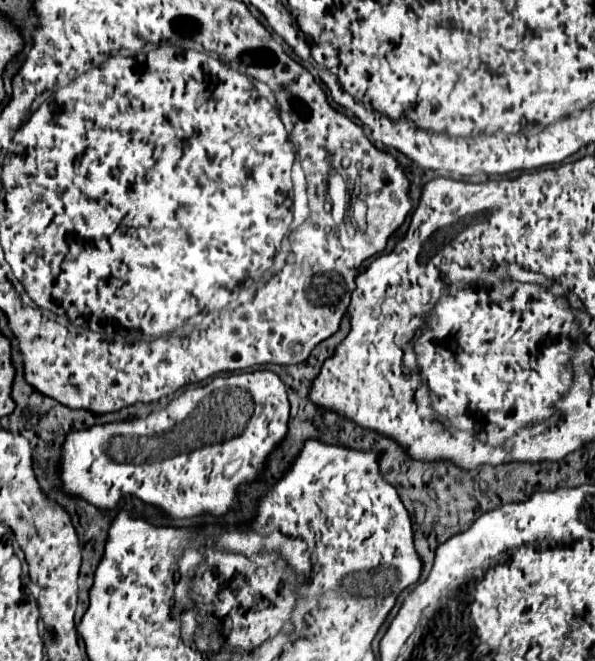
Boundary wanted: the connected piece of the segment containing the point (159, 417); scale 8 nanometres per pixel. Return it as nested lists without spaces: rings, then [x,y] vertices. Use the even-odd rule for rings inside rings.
[[[272,371],[216,377],[206,387],[188,389],[146,419],[94,425],[70,433],[64,443],[60,479],[64,491],[72,491],[72,495],[80,495],[100,509],[114,509],[122,497],[136,495],[144,503],[160,507],[164,513],[172,515],[172,519],[202,513],[220,517],[236,503],[236,487],[244,481],[258,479],[266,457],[280,445],[280,439],[284,439],[288,431],[288,415],[290,403],[286,387]]]

